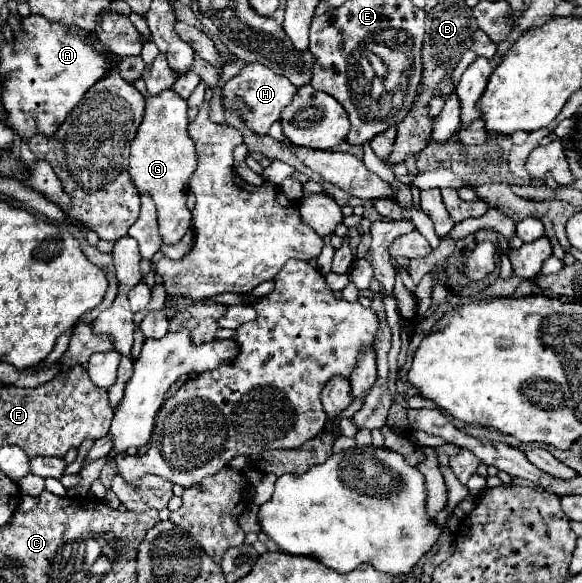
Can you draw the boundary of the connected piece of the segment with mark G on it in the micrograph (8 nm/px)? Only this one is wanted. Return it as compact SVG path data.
M143 78L133 82L139 92L145 94L147 106L143 122L137 130L137 136L131 144L129 158L129 176L139 190L139 194L147 194L153 198L159 216L159 234L165 244L177 244L191 228L191 210L187 208L189 196L189 180L197 168L197 150L193 140L189 138L187 126L187 102L175 94L173 90L165 90L159 96L147 96Z

